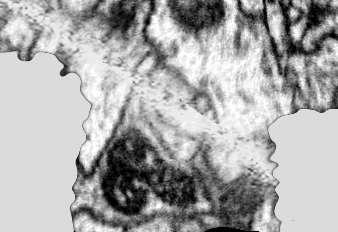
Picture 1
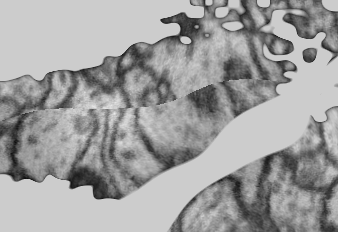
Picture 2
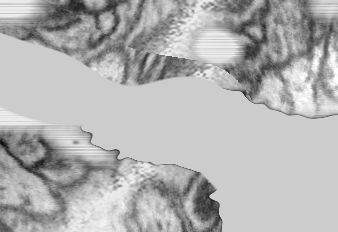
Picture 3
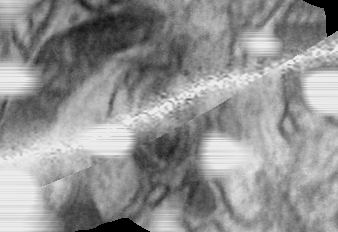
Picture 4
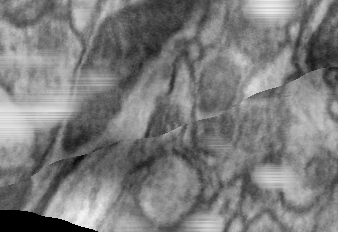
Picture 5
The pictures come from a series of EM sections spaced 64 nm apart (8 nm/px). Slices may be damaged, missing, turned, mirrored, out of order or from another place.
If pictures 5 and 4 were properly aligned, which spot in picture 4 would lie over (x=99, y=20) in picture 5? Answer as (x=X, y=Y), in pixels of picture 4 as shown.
(x=45, y=37)

